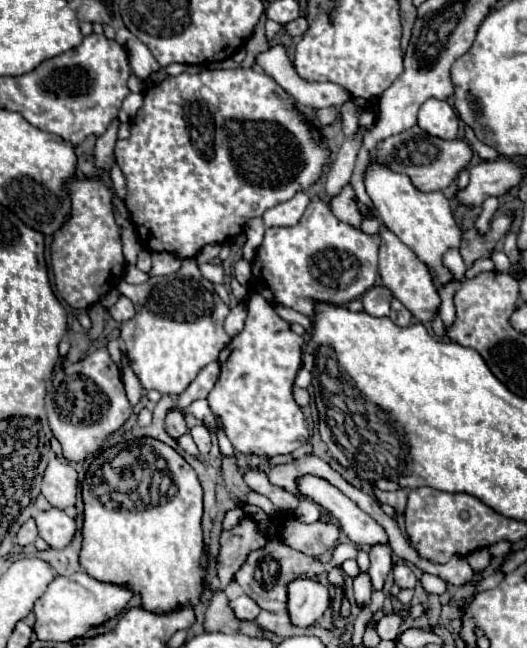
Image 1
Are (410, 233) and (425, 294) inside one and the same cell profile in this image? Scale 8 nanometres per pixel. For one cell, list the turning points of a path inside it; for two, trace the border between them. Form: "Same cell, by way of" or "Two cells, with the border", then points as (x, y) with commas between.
Two cells, with the border (383, 227), (393, 232), (414, 252), (415, 257), (428, 267), (434, 279), (434, 284), (439, 289)

